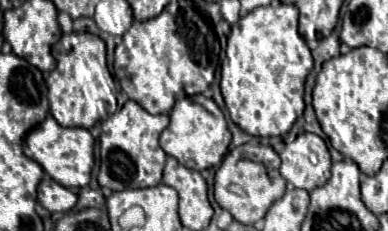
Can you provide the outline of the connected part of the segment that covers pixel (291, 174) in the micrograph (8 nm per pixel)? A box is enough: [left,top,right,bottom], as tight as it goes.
[280,133,330,191]

